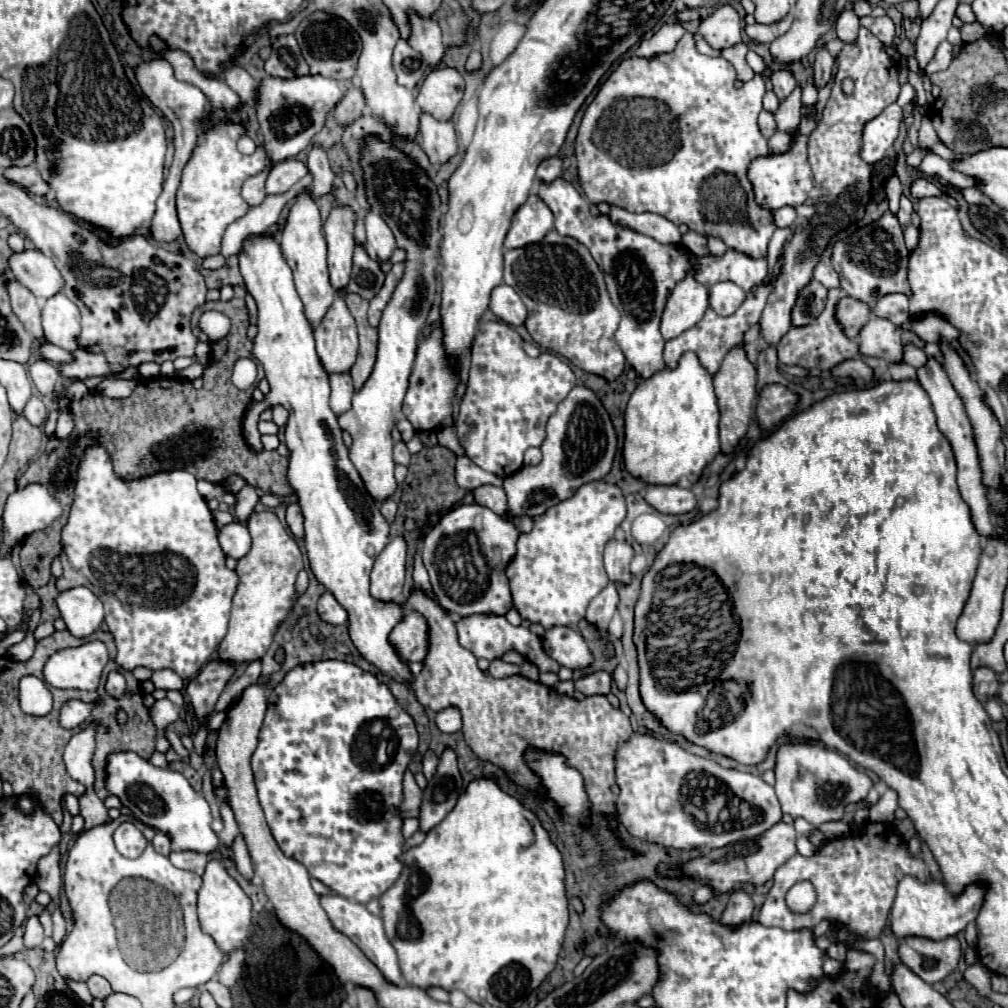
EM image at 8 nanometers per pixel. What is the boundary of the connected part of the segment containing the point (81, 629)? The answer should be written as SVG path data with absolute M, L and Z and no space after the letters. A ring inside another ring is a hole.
M81 585L59 591L57 607L75 637L87 637L103 623L103 603L89 587Z

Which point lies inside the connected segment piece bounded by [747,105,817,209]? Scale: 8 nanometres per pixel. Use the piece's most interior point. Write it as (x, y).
(785, 178)

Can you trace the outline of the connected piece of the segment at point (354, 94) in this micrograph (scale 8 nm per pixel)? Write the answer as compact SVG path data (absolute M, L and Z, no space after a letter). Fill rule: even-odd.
M351 85L347 89L347 93L343 95L343 99L337 103L335 107L335 115L339 119L341 125L347 125L351 121L355 121L361 113L363 113L363 107L365 107L365 97L363 97L363 91L355 85Z

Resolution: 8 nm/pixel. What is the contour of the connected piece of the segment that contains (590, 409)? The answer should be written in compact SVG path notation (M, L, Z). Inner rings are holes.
M577 385L569 391L569 395L557 405L555 415L549 417L547 421L547 435L541 445L542 459L535 467L521 467L515 475L509 475L505 479L505 491L507 491L507 503L509 503L509 519L513 515L543 515L551 505L561 503L569 499L581 485L589 481L599 481L603 479L613 465L613 457L617 451L617 435L613 429L613 423L609 419L609 413L605 411L601 399L585 385Z

